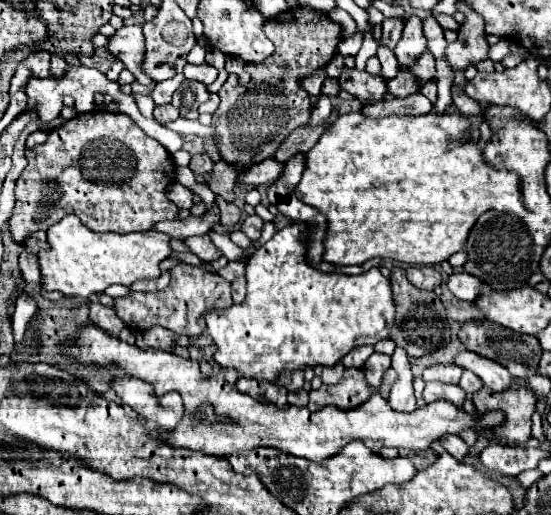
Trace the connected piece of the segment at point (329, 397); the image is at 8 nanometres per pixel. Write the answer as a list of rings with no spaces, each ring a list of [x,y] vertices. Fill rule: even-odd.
[[[346,369],[344,377],[336,385],[322,385],[318,391],[310,391],[308,409],[316,411],[324,405],[338,405],[338,407],[356,407],[360,405],[368,393],[374,391],[364,379],[362,369]],[[346,377],[352,377],[354,383],[346,383]]]

